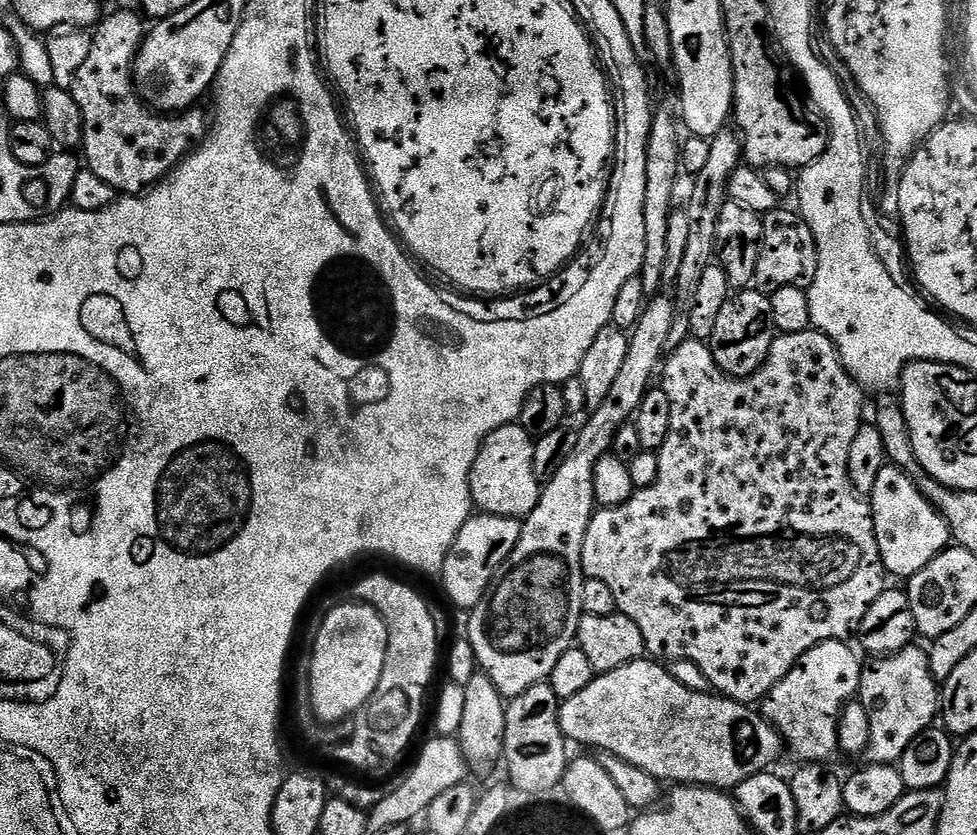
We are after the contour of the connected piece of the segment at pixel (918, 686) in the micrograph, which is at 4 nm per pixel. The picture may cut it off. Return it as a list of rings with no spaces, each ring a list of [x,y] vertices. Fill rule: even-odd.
[[[827,640],[806,650],[806,654],[802,654],[802,658],[790,670],[790,674],[786,674],[786,678],[782,678],[782,682],[778,682],[778,686],[774,686],[774,690],[768,692],[762,714],[780,733],[780,739],[784,741],[787,751],[792,751],[797,756],[797,761],[828,762],[831,761],[832,755],[840,752],[840,710],[857,695],[856,691],[860,688],[858,699],[866,708],[871,726],[870,742],[864,753],[865,757],[871,764],[896,764],[914,738],[925,729],[933,727],[935,720],[932,719],[937,719],[939,715],[940,686],[930,670],[928,653],[923,647],[920,649],[918,645],[911,644],[893,655],[875,659],[864,671],[860,665],[861,653],[855,647],[852,649],[850,645],[851,643],[843,640]]]

